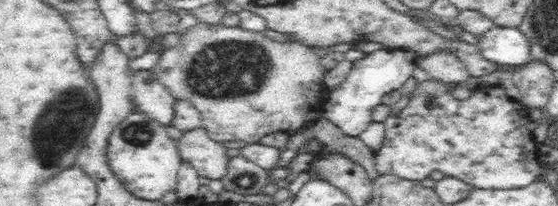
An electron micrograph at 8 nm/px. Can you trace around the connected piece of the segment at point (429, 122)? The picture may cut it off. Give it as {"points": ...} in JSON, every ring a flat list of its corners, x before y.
{"points":[[423,81,417,90,413,92,408,105,403,108,399,113,390,115,384,121,384,127,386,134,384,136,381,146,376,150,373,160,375,160,375,170,380,176,395,176,405,180,421,181,425,178,429,178,433,172,442,172,445,177,459,178,467,183,476,186,479,189,491,190,491,189,511,189,521,188,536,181,541,170,541,162,537,158,537,142,526,127,529,121,528,107,523,106,520,102,517,102,507,96,505,88,499,85,487,85,483,84,480,87,472,90,471,96,465,100,459,100,451,96,447,90,445,90,445,84,437,81]]}

